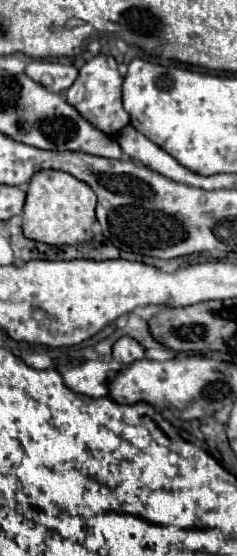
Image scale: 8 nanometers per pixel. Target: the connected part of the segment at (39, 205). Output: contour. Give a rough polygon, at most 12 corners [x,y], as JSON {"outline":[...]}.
{"outline":[[62,170],[30,178],[24,236],[52,246],[92,238],[96,194]]}

